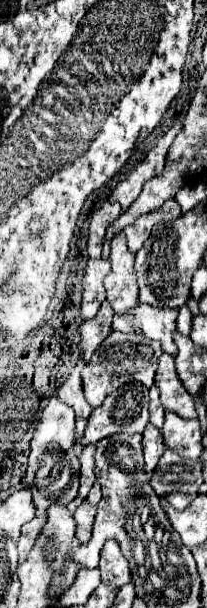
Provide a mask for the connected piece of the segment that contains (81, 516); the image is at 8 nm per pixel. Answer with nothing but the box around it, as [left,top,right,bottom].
[75,483,101,543]

